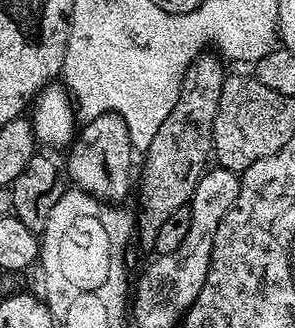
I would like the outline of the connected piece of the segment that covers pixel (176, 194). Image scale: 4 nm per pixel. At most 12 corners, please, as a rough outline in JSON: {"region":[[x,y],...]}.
{"region":[[202,53],[144,150],[135,239],[153,249],[212,154],[227,76]]}

